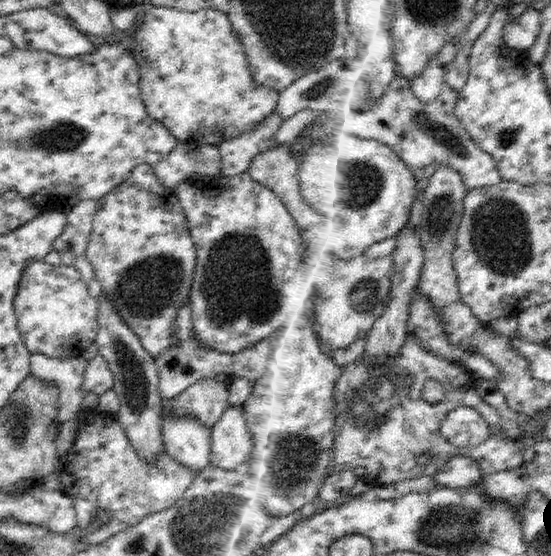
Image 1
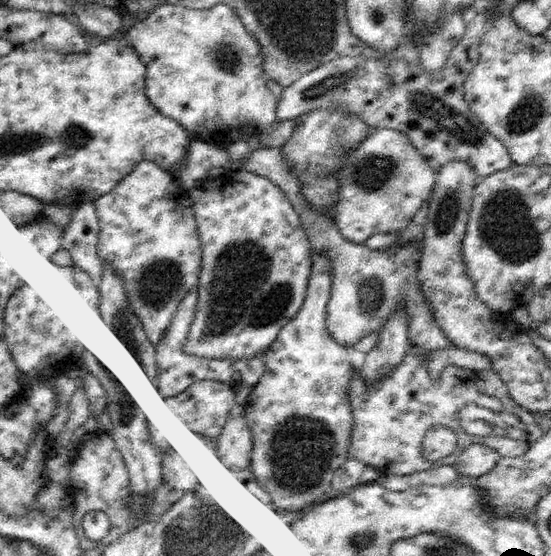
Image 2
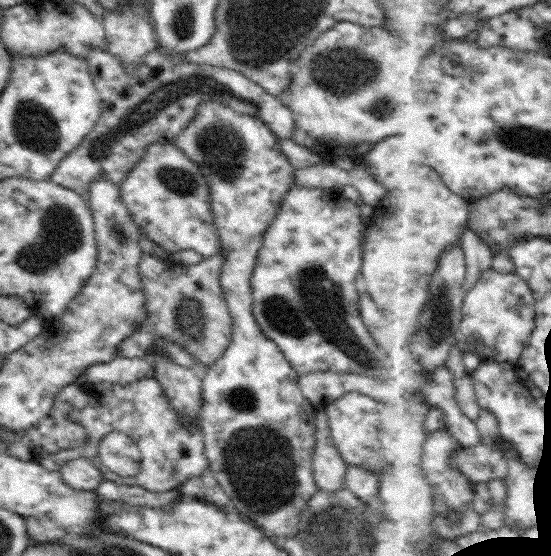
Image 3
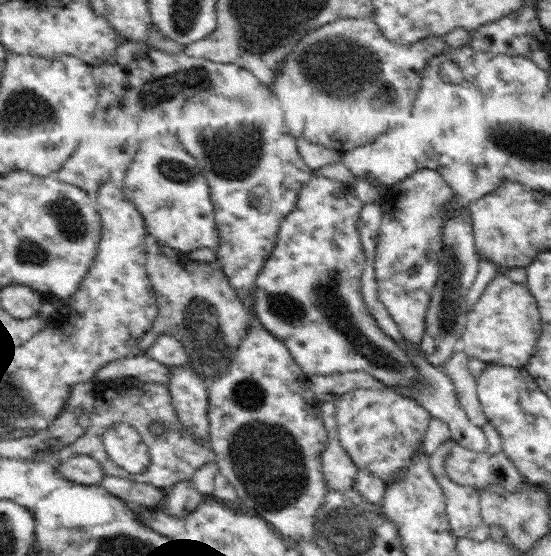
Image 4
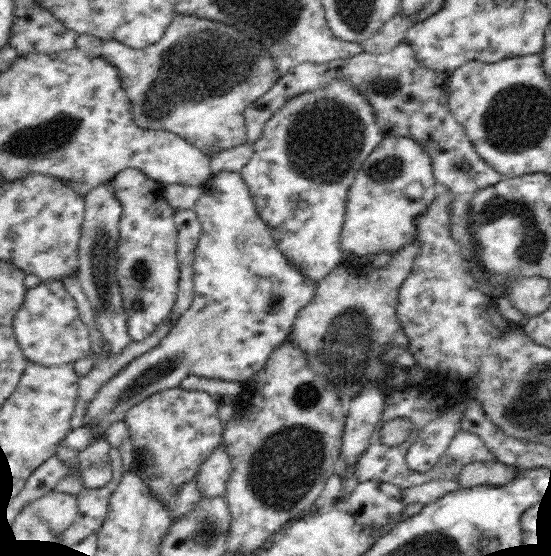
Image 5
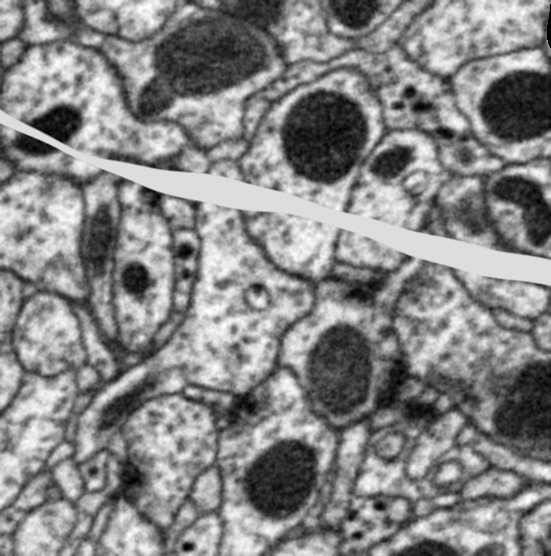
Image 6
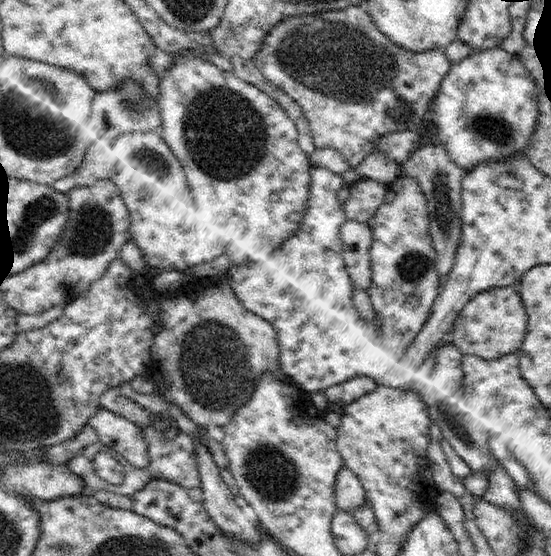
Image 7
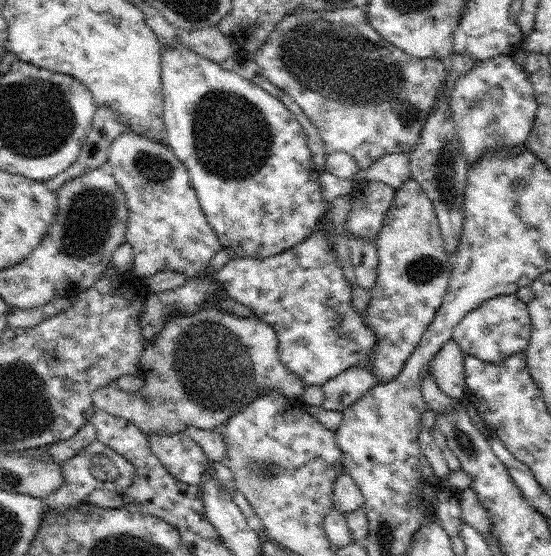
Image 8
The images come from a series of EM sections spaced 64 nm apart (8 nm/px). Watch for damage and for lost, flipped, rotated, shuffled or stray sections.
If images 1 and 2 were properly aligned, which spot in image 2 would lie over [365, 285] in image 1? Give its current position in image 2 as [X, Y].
[373, 274]

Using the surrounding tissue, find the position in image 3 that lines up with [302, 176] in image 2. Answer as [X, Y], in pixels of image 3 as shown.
[256, 190]

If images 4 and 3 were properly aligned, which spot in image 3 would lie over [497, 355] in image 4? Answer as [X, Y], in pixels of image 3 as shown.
[493, 349]

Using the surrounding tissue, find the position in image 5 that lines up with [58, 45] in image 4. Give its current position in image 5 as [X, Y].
[487, 45]

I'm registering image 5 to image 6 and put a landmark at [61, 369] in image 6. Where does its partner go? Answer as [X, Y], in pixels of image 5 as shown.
[64, 358]

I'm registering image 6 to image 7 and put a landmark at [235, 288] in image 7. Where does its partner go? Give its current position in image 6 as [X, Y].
[317, 296]

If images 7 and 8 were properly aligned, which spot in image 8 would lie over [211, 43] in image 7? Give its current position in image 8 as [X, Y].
[216, 47]

